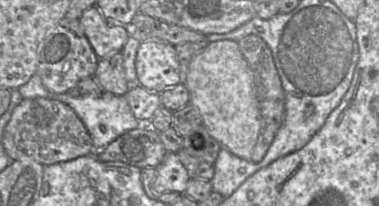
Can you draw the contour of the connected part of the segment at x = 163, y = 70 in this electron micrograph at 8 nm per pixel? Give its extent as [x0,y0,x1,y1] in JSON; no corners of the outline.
[135,42,185,93]

